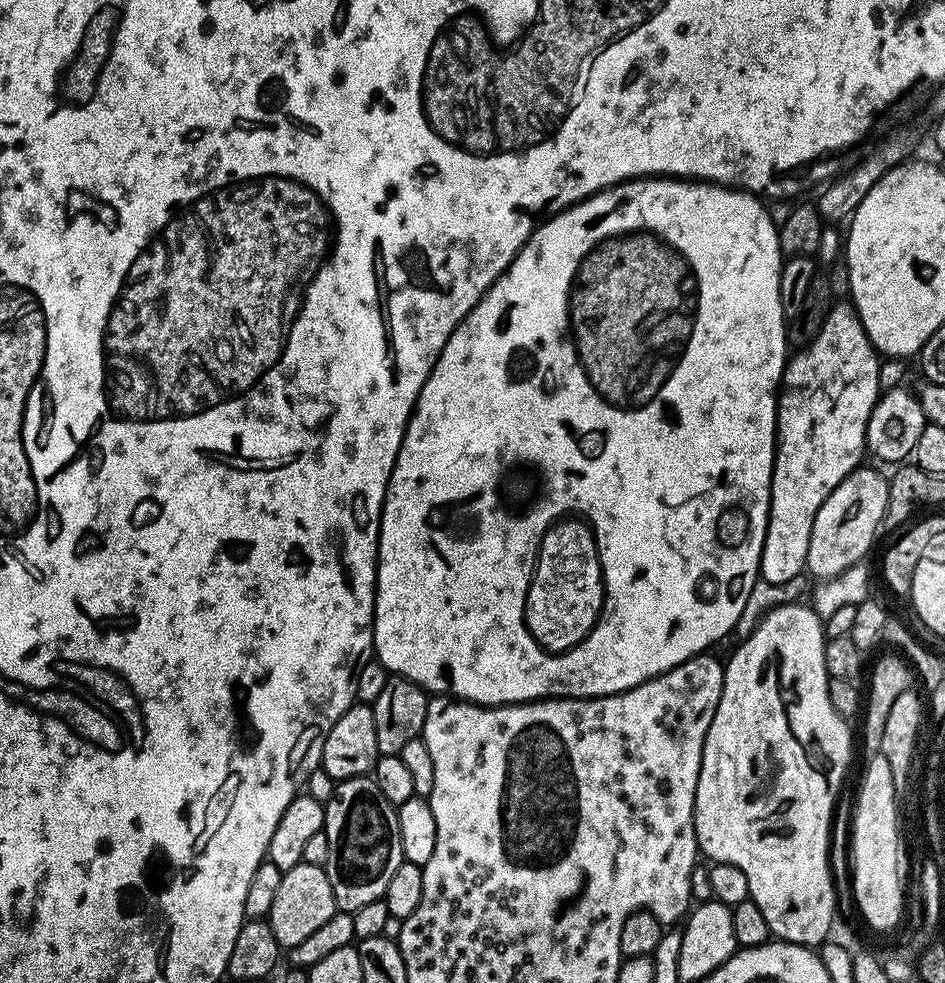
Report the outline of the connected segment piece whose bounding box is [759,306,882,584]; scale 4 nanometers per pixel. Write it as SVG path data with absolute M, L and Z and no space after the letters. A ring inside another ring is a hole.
M833 307L832 311L828 313L827 318L822 322L822 326L815 338L806 347L799 349L795 355L785 363L784 379L778 389L778 403L776 406L776 460L772 463L772 497L770 498L768 529L766 530L766 538L762 546L759 575L759 579L763 583L765 580L768 584L788 584L800 571L802 573L805 571L808 563L810 534L814 526L814 518L818 514L822 502L826 502L826 498L834 490L834 486L838 486L838 482L842 482L842 478L849 476L854 469L861 467L863 460L860 459L866 456L866 445L864 442L866 438L866 426L870 422L870 414L874 410L876 401L880 399L882 391L878 382L881 357L878 355L876 347L870 342L866 330L862 326L862 322L857 318L855 311L851 307Z

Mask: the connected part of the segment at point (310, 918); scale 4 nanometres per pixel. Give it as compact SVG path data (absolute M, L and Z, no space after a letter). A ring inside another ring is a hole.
M301 862L283 873L278 894L274 897L274 906L270 906L266 919L270 930L274 930L274 938L278 938L281 949L287 950L310 938L310 934L319 930L338 909L334 890L330 890L330 878L324 868Z

